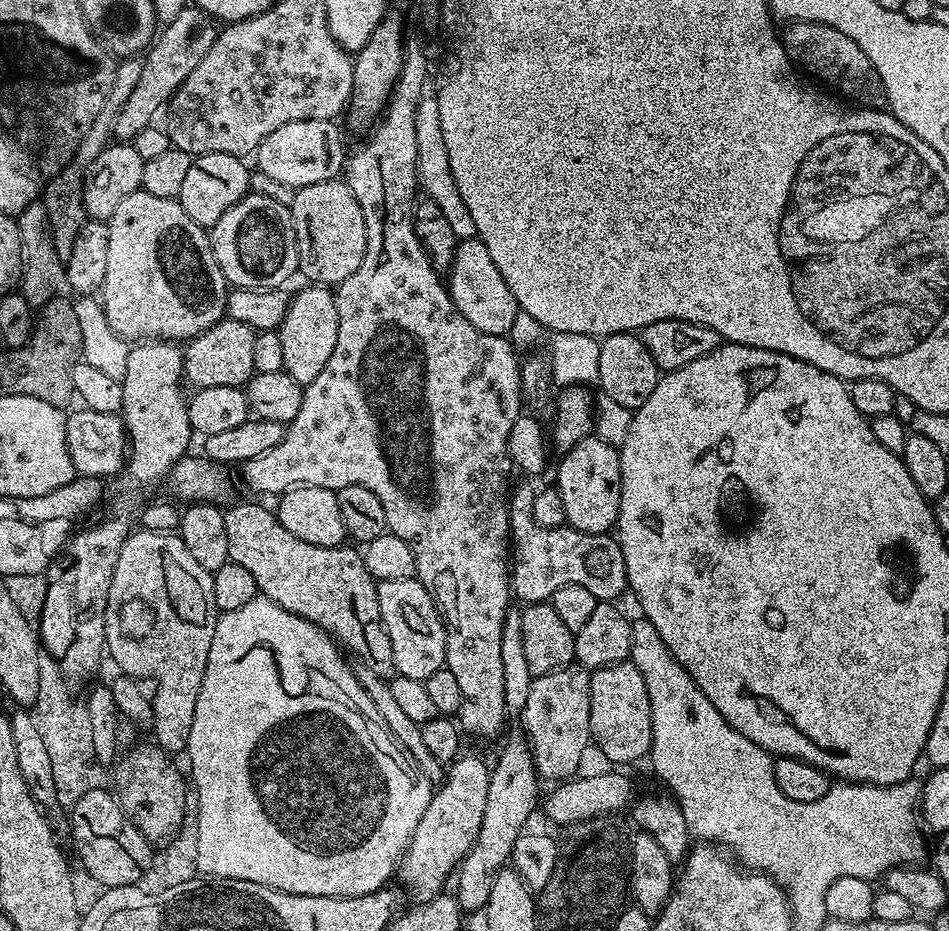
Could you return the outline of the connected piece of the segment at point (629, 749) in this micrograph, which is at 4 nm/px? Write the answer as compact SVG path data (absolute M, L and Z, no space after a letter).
M631 659L620 664L611 664L595 669L590 675L590 730L592 744L606 754L612 766L632 764L649 755L652 751L652 694L649 681L642 673L641 665L633 664Z

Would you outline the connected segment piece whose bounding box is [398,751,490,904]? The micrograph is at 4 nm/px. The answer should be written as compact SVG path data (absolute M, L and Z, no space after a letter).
M467 752L452 761L444 783L433 791L426 806L426 814L422 814L414 834L406 841L403 856L400 857L399 883L405 889L412 888L413 901L416 904L425 904L445 891L444 883L447 880L449 883L460 861L474 846L478 830L482 830L482 814L486 810L486 790L490 786L488 777L490 764L482 757Z

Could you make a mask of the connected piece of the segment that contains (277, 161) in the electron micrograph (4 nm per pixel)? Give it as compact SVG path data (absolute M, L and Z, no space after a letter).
M299 120L278 126L256 147L255 167L275 181L293 189L314 186L314 182L337 179L346 164L344 140L340 137L339 123L336 120Z

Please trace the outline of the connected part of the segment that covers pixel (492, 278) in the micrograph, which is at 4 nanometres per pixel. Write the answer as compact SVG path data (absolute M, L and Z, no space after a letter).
M478 238L461 240L452 253L452 267L447 269L446 283L452 296L454 306L474 326L474 330L482 330L482 334L508 336L514 326L514 318L521 312L514 294L510 294L510 286L502 274L498 274L498 266L494 266L494 258L490 258L490 250Z

